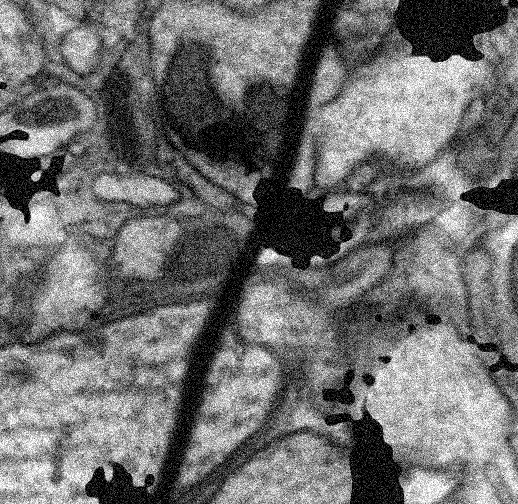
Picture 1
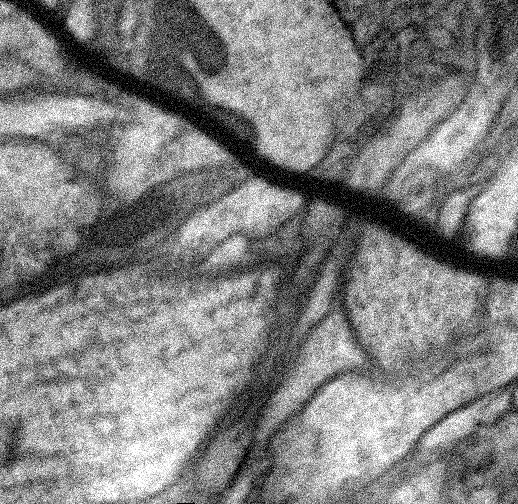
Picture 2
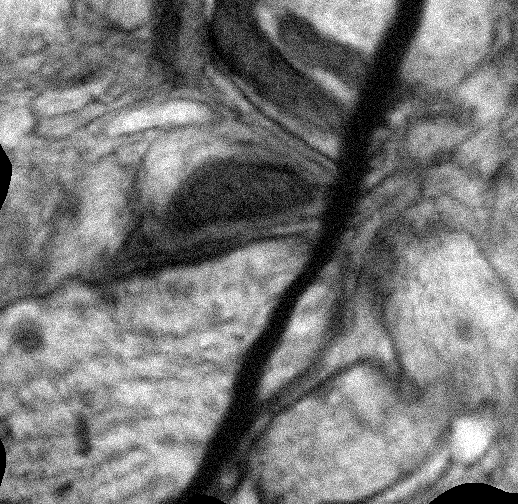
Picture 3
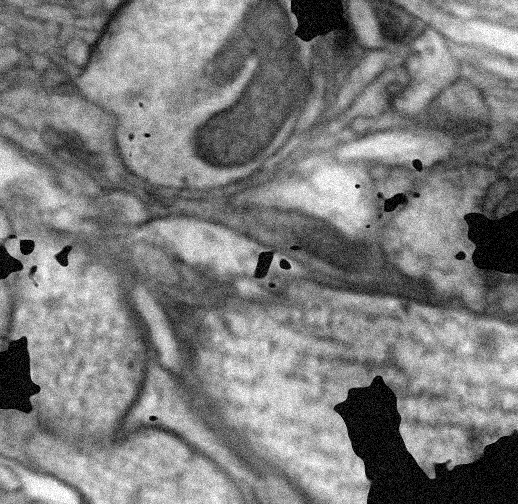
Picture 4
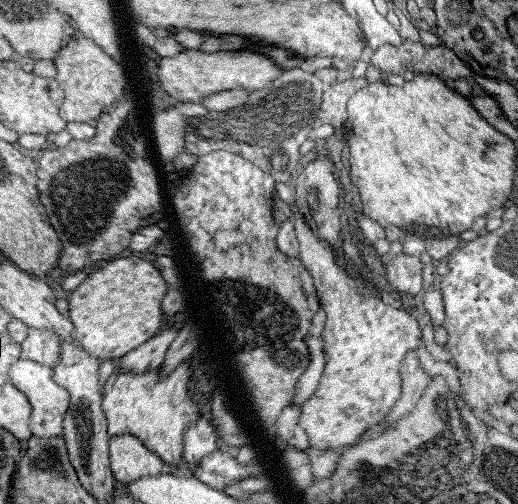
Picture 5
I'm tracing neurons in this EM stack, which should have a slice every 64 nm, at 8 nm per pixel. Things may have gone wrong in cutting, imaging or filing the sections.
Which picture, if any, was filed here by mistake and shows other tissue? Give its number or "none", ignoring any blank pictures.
5

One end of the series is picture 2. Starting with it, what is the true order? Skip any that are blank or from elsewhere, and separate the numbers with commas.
2, 4, 3, 1

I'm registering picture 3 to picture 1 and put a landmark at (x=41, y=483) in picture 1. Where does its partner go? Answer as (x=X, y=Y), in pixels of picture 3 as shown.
(x=68, y=459)

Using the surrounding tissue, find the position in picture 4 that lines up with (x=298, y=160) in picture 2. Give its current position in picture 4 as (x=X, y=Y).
(x=149, y=166)

